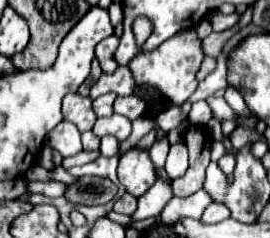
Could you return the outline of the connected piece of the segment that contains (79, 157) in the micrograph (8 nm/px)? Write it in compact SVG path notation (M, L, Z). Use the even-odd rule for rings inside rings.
M83 150L75 156L67 157L67 158L63 159L62 166L66 170L68 170L71 167L84 165L86 163L94 161L96 158L99 157L99 155L100 155L99 150L91 151L91 152L87 152L87 151Z

